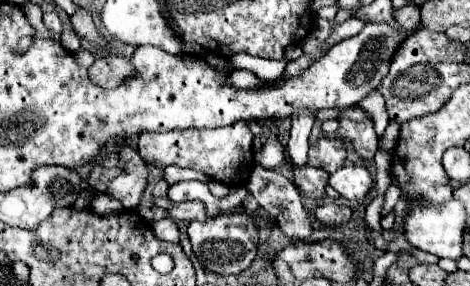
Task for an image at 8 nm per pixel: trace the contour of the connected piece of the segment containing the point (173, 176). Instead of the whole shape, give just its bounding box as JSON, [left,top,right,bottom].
[164,166,210,186]

